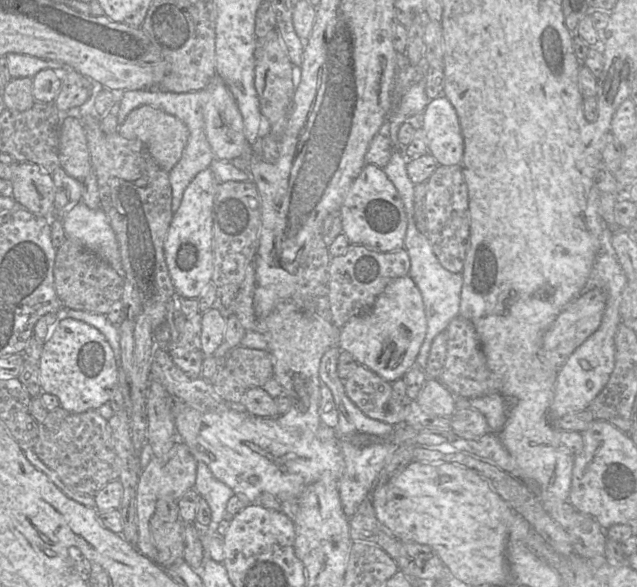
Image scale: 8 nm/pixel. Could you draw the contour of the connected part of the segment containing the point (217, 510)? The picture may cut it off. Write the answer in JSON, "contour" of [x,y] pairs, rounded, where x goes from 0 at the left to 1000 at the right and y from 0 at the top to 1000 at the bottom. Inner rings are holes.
{"contour":[[[311,787],[308,819],[303,833],[322,850],[331,871],[327,896],[316,898],[320,910],[341,911],[341,899],[355,872],[355,860],[367,843],[366,835],[336,813],[327,794]]]}

